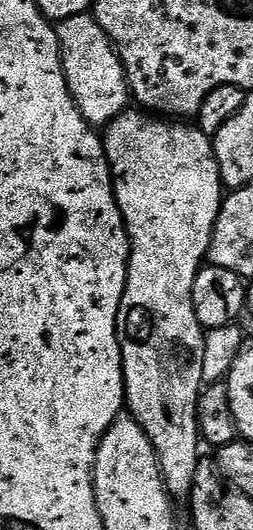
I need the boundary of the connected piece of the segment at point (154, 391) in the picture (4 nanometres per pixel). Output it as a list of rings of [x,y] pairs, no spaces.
[[[127,110],[119,114],[112,123],[105,125],[104,143],[106,146],[106,161],[110,164],[110,174],[114,177],[114,193],[116,202],[120,206],[122,221],[126,223],[126,232],[130,236],[130,265],[128,278],[124,286],[124,294],[118,311],[118,341],[122,347],[122,369],[126,375],[126,408],[129,415],[144,430],[144,434],[152,442],[158,465],[162,471],[162,480],[166,483],[173,497],[189,497],[194,479],[198,473],[200,457],[198,457],[198,444],[200,433],[198,431],[198,396],[202,393],[204,383],[204,348],[205,335],[202,323],[196,318],[196,310],[192,302],[192,286],[198,277],[198,271],[203,268],[204,261],[210,251],[210,239],[216,226],[216,218],[222,209],[224,199],[224,185],[222,175],[216,162],[214,145],[211,137],[204,135],[197,126],[190,122],[170,122],[151,114],[146,110]]]

